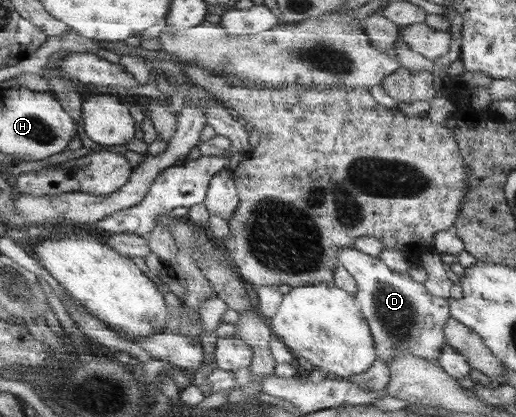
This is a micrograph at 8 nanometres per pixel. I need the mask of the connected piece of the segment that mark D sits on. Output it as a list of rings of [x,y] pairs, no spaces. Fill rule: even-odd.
[[[354,247],[344,248],[338,253],[338,260],[356,278],[359,292],[355,295],[361,305],[362,313],[369,321],[371,332],[377,345],[377,361],[386,362],[389,365],[399,352],[411,352],[428,361],[439,363],[439,356],[447,345],[445,327],[451,318],[449,300],[432,296],[428,288],[422,282],[416,282],[406,272],[394,272],[390,266],[386,266],[380,258],[369,256]]]

